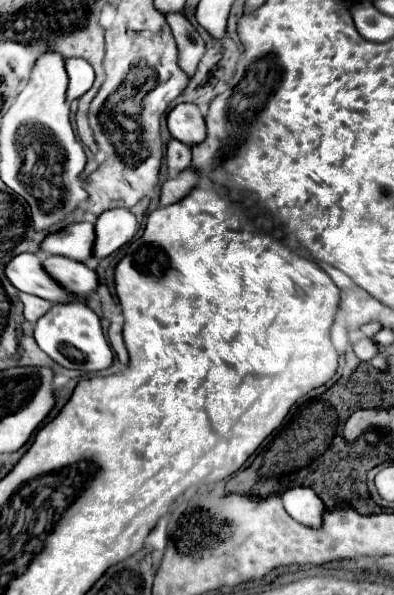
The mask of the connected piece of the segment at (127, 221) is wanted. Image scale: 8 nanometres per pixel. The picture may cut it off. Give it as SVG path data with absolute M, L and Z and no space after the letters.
M117 208L117 210L103 212L95 224L97 240L95 240L93 256L105 258L105 256L113 254L123 244L127 244L137 234L137 230L139 230L137 220L131 210Z

